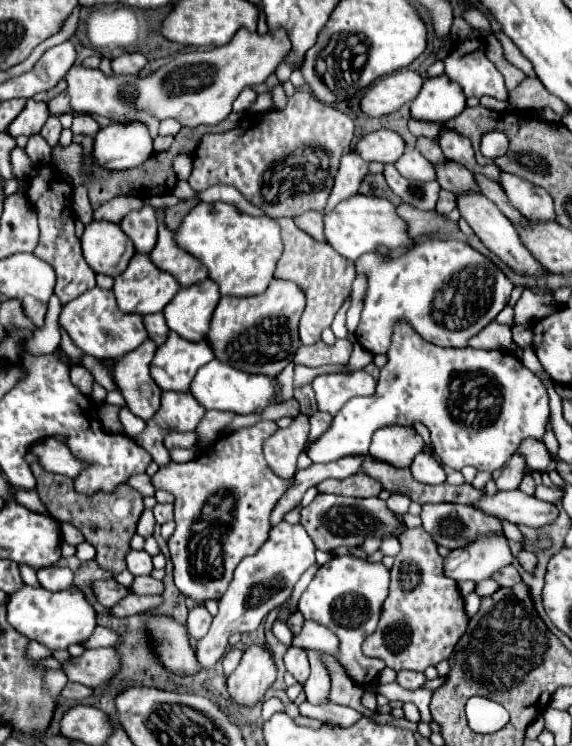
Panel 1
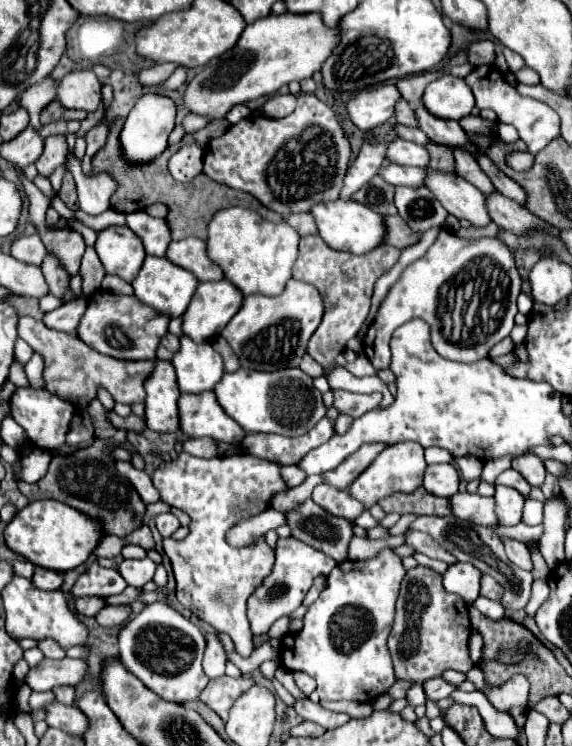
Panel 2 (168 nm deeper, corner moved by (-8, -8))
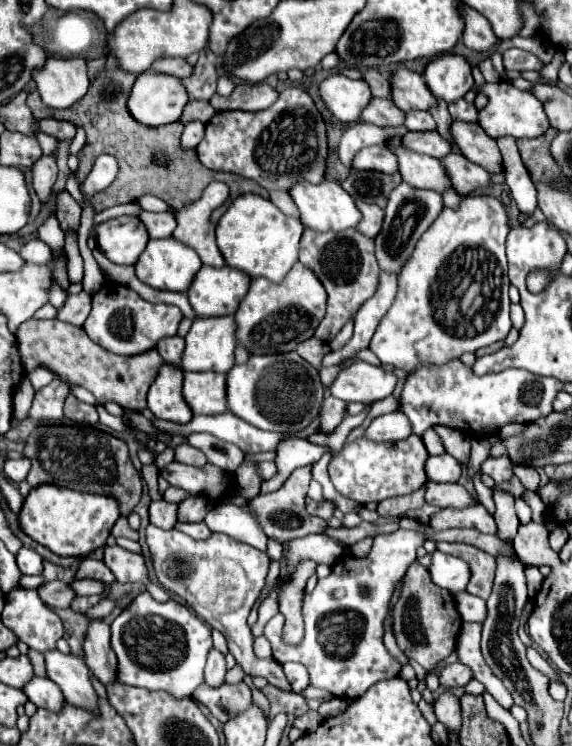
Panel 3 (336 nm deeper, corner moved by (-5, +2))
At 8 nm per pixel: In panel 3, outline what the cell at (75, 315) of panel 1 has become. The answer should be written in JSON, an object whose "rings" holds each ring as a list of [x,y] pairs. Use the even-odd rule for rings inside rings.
{"rings":[[[105,282],[101,290],[93,294],[93,310],[87,322],[83,324],[83,330],[101,348],[121,354],[121,356],[135,356],[135,354],[143,354],[155,348],[161,338],[175,336],[181,318],[183,314],[177,306],[151,304],[151,302],[145,302],[137,292],[129,290],[123,284]]]}

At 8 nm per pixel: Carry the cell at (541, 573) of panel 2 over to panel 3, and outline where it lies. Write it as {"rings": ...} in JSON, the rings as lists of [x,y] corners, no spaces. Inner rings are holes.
{"rings":[[[529,566],[525,570],[525,576],[527,576],[527,586],[529,586],[529,598],[533,598],[539,592],[539,586],[543,582],[543,576],[541,576],[539,568],[535,568],[535,566]]]}

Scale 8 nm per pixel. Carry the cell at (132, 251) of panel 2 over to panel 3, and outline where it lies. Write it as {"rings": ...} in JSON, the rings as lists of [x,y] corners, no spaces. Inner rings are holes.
{"rings":[[[119,216],[95,228],[101,252],[115,264],[135,264],[149,242],[145,224],[137,216]]]}

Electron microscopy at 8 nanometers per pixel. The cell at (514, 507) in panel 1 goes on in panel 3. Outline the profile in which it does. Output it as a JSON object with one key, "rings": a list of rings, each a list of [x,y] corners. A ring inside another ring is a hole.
{"rings":[[[425,482],[425,502],[437,508],[463,508],[469,506],[473,496],[461,484],[439,484],[439,482]]]}

